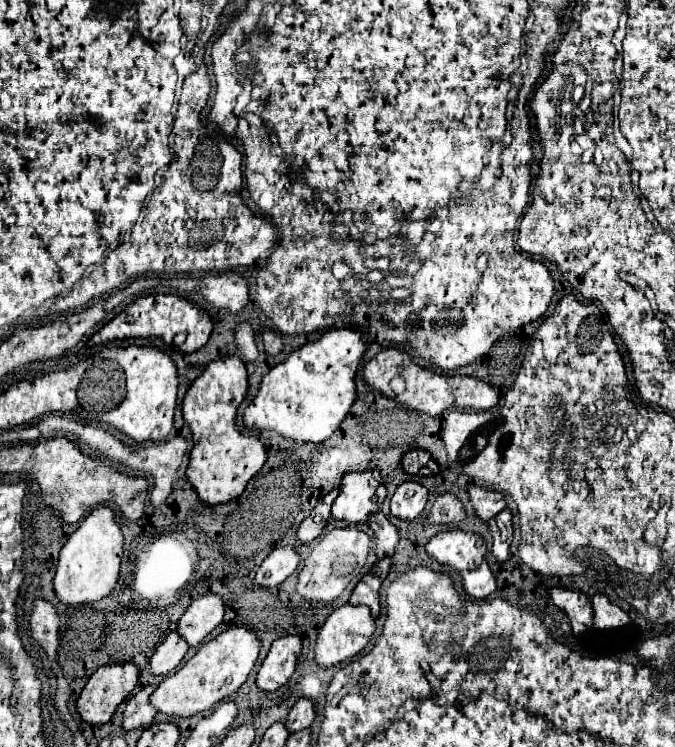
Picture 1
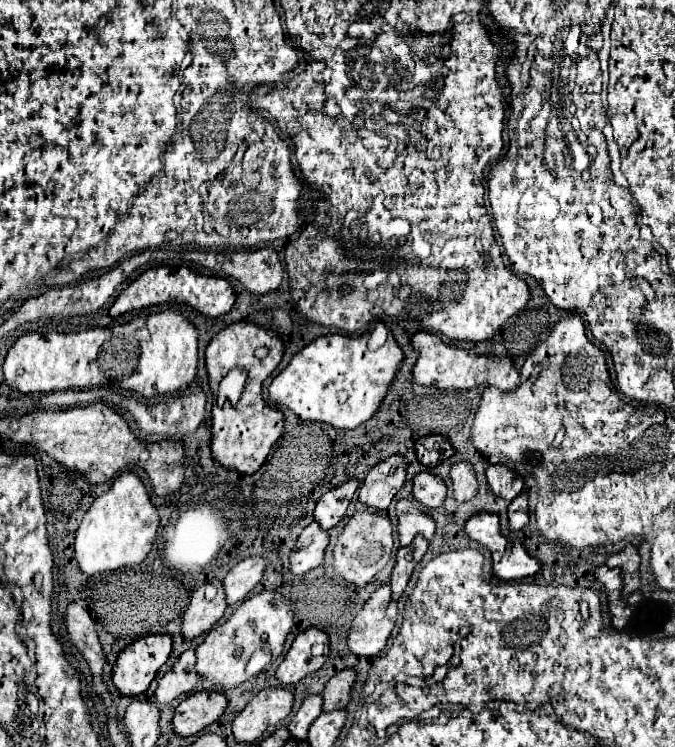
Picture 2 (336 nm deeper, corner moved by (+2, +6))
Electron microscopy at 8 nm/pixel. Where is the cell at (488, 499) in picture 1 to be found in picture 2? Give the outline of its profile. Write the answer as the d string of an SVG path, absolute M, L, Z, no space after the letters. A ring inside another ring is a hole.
M501 464L487 468L487 482L489 482L493 494L505 498L507 502L517 498L523 490L523 478L515 470L501 466Z

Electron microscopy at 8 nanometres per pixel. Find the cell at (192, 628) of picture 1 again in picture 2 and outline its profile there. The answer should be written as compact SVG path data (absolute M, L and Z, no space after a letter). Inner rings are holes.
M249 556L241 560L229 574L223 578L227 604L241 602L263 578L267 568L267 560L263 556Z

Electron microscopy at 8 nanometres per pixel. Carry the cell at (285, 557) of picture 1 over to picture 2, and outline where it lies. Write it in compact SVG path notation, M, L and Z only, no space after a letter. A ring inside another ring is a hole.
M317 522L309 524L301 532L301 536L289 556L291 572L301 576L301 574L317 568L323 562L323 554L325 554L327 544L329 544L329 534L325 530L321 530L321 526Z

